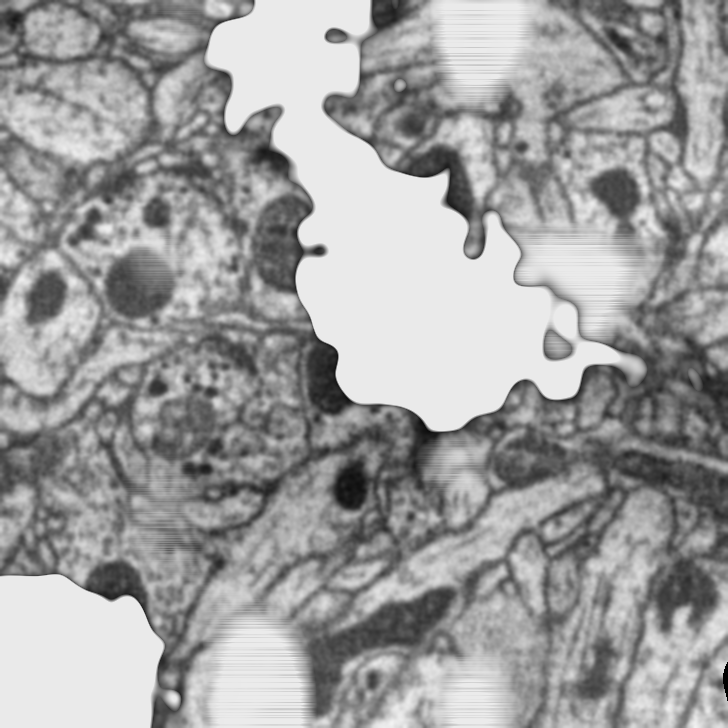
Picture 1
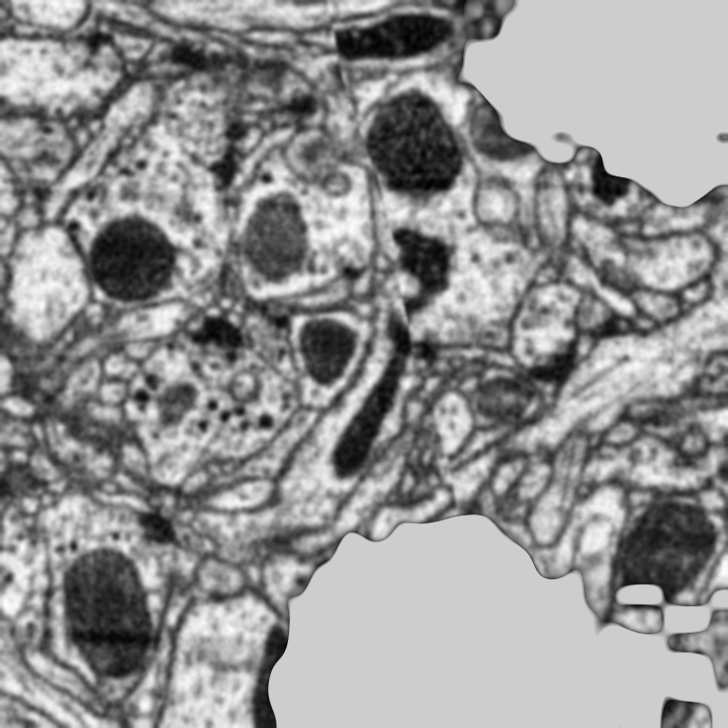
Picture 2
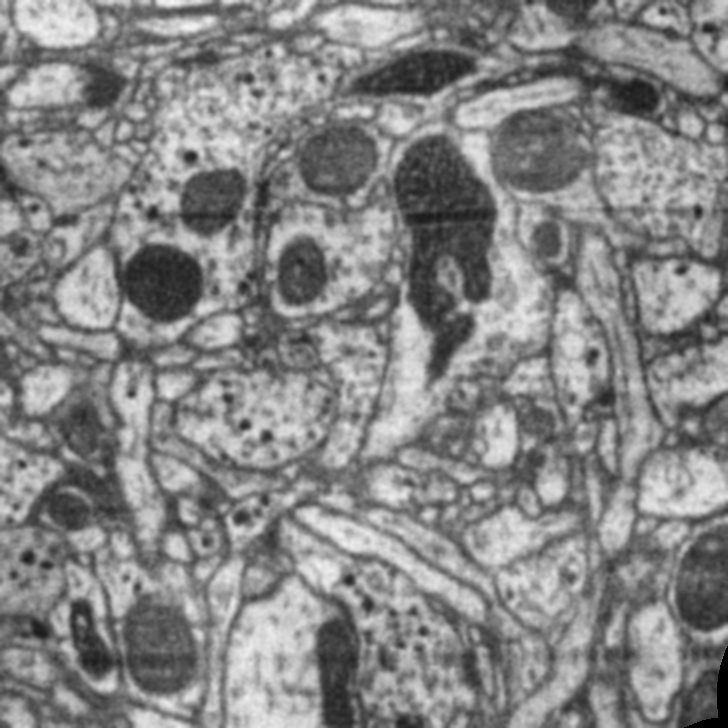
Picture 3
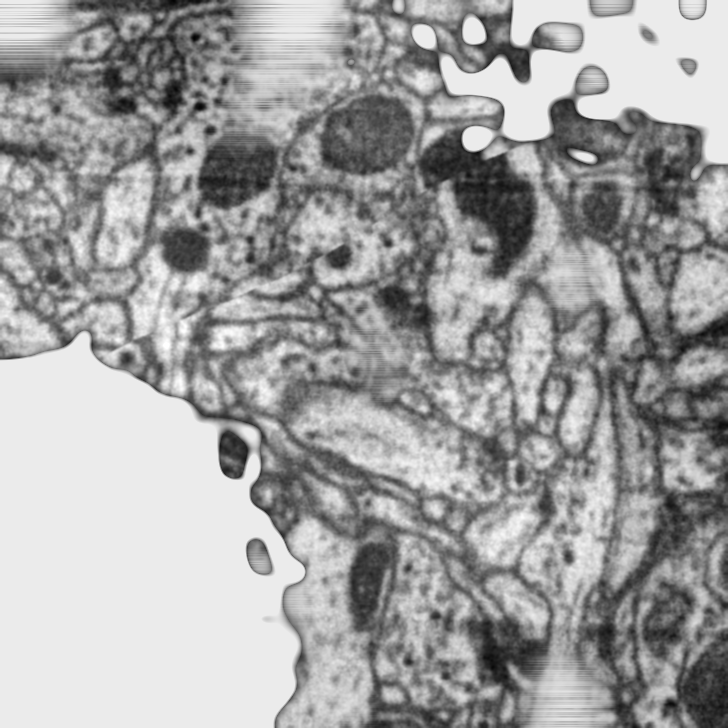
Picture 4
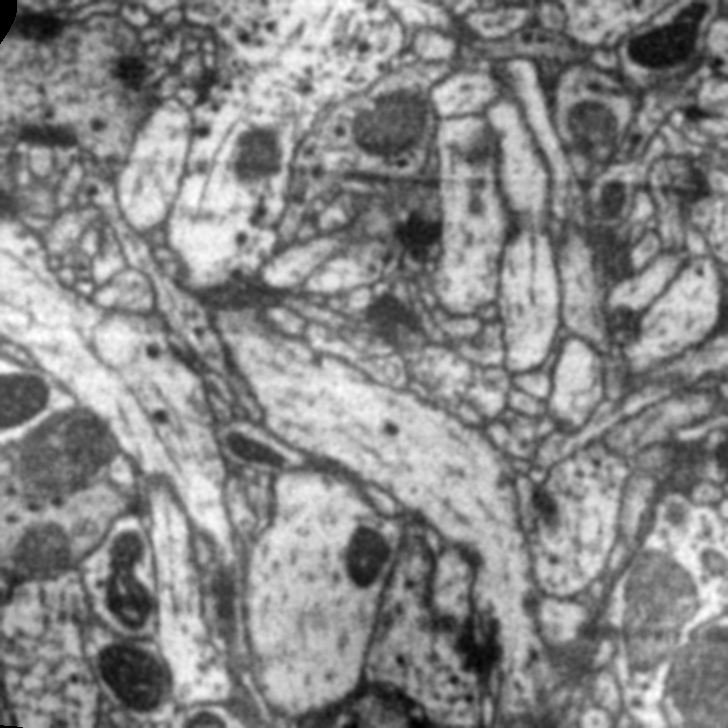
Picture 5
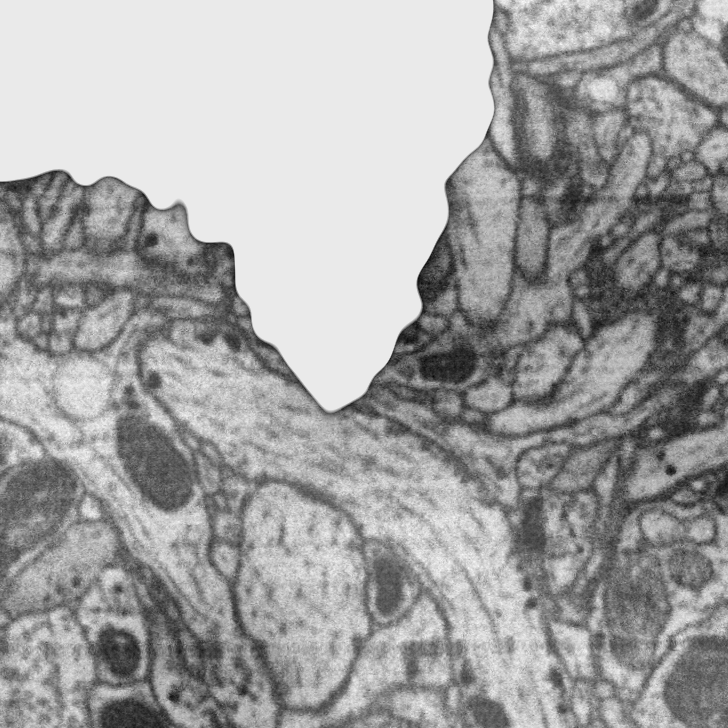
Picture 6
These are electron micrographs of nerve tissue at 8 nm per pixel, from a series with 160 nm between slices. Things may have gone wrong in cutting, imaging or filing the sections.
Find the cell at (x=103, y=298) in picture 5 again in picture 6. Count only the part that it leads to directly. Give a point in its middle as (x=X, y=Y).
(x=102, y=322)

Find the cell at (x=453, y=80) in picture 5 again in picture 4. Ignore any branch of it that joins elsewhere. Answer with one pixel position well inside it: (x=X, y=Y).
(x=468, y=100)

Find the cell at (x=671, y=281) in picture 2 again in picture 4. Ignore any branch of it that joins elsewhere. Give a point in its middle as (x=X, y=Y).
(x=707, y=284)

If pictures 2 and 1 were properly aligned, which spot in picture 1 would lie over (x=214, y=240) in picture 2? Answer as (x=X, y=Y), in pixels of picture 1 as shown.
(x=221, y=261)

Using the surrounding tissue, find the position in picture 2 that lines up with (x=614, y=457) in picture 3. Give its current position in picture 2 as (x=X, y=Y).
(x=564, y=430)

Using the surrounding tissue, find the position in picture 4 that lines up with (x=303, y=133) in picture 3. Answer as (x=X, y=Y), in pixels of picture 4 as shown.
(x=332, y=109)

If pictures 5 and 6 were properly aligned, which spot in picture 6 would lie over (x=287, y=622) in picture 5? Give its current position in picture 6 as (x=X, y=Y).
(x=272, y=661)

